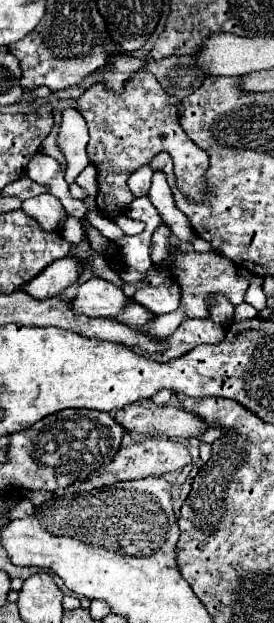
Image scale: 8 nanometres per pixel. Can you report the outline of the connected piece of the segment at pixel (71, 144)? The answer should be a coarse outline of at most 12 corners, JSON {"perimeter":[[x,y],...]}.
{"perimeter":[[62,110],[56,144],[66,158],[66,182],[90,164],[86,120]]}

